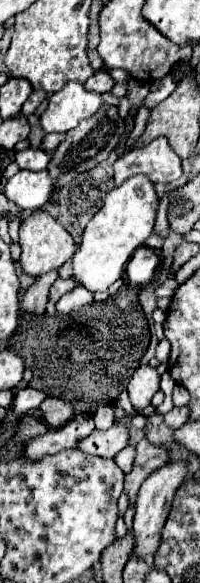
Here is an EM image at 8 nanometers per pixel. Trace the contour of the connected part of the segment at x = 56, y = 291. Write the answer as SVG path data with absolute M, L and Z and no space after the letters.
M58 279L58 281L56 281L52 287L50 287L50 295L48 295L48 301L56 303L56 301L60 299L60 295L64 295L66 291L70 291L72 287L76 287L76 283L74 283L72 279L66 279L66 281Z

